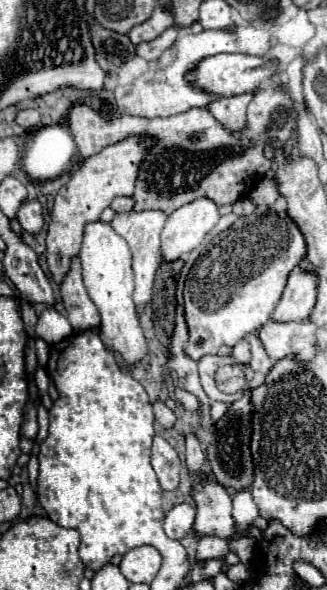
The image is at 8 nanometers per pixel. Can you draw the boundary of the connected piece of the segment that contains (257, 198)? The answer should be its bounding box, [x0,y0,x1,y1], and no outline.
[250,177,280,207]

